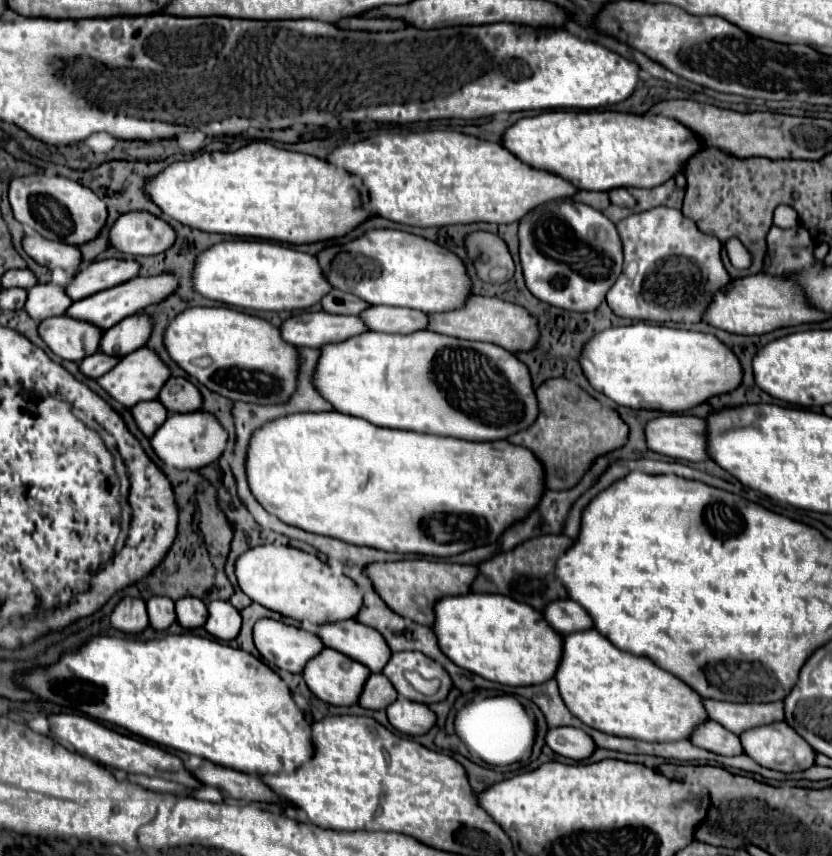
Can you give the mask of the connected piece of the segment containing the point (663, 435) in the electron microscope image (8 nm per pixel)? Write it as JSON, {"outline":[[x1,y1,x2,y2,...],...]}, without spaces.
{"outline":[[668,414,646,424,646,442,654,452,670,458,708,460,706,420,688,414]]}

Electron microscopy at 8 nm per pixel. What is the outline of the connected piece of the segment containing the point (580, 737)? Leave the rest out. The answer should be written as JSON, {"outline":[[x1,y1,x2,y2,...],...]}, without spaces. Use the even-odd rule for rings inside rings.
{"outline":[[552,728,546,734,546,744,560,756,572,758,572,760,586,760,596,750,594,740,580,728]]}

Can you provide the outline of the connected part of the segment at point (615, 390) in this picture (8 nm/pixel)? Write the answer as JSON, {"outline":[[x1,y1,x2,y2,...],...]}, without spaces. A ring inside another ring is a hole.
{"outline":[[630,324,620,328,608,328,606,332,600,332,586,344,582,354,582,368,586,372,586,378,590,384,606,394,610,400,614,400,620,406,628,408,646,408,646,410,660,410,660,412,686,412,712,396,728,394,736,390,742,382,742,364,738,356,718,338,712,334,702,332,688,332,658,324]]}

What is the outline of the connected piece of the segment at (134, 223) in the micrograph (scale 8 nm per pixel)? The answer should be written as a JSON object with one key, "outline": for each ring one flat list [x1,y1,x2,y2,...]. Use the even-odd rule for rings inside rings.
{"outline":[[134,210,122,214,120,220,116,220,110,232,110,240,112,246,120,252,134,256,150,256,168,250,176,240,176,232,166,220,144,210]]}

